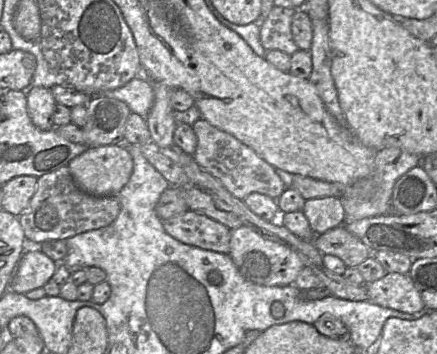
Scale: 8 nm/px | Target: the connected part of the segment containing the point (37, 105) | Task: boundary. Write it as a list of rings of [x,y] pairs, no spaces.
[[[35,87],[26,92],[27,112],[32,123],[40,130],[50,130],[54,127],[52,114],[56,101],[50,88]]]

